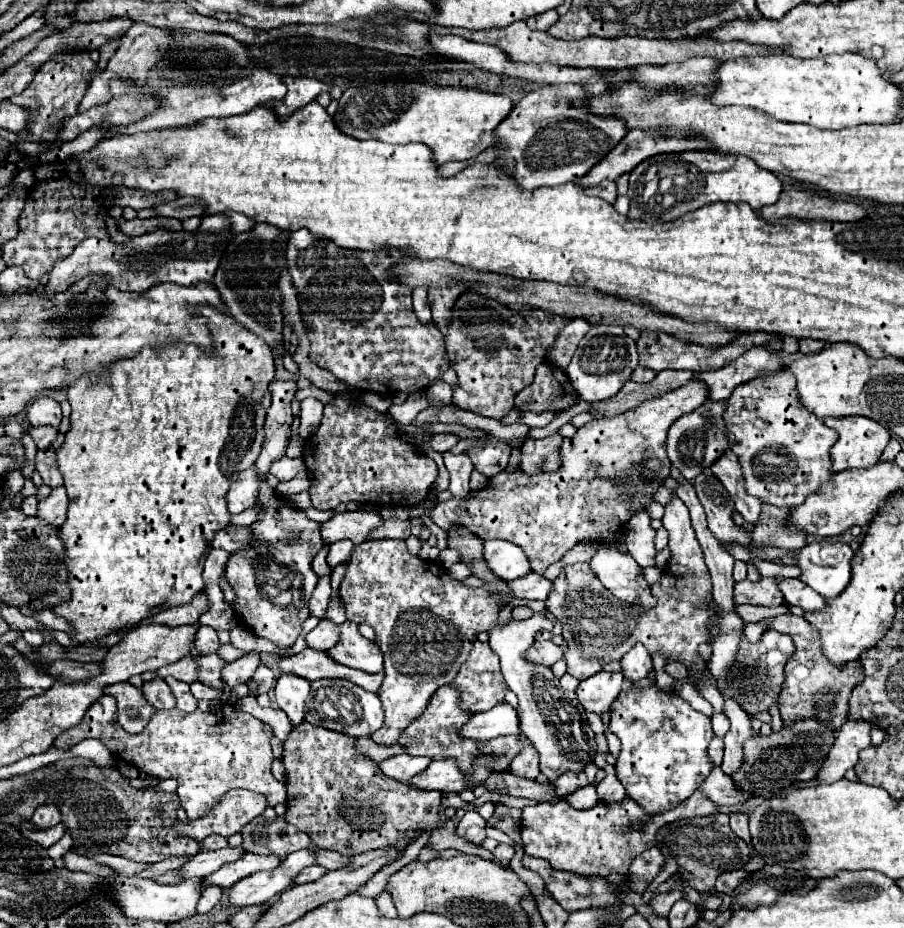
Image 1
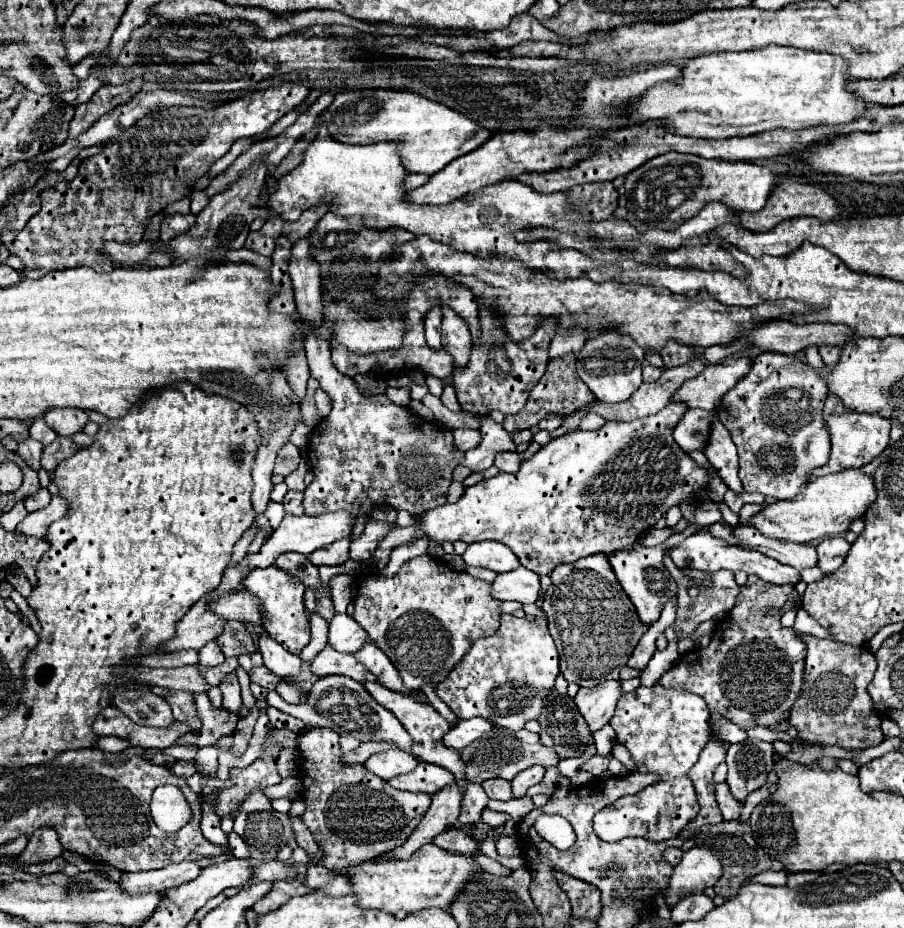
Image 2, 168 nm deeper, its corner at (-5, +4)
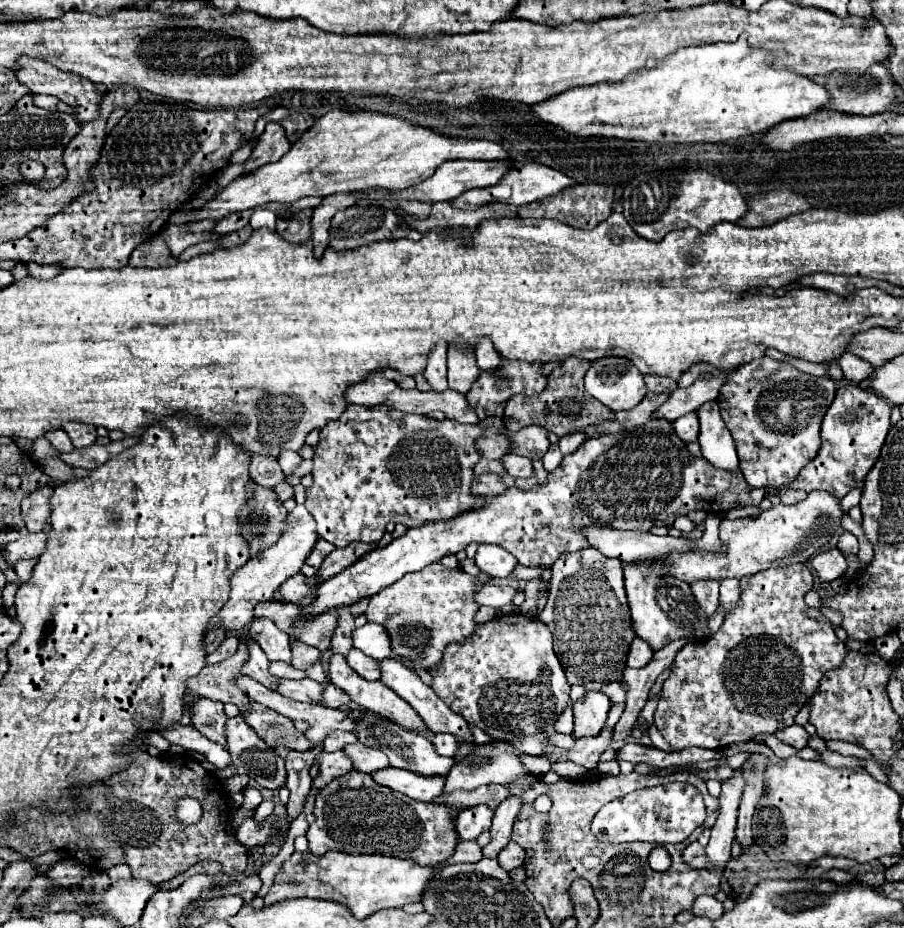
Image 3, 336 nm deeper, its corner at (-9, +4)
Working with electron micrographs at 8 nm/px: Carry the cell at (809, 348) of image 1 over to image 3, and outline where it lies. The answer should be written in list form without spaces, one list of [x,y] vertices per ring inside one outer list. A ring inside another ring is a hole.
[[[843,353],[843,355],[837,359],[837,363],[839,363],[839,367],[843,369],[843,375],[845,375],[849,381],[855,381],[855,383],[867,379],[867,377],[873,373],[873,365],[867,363],[867,361],[863,361],[863,359],[859,359],[859,357],[855,357],[853,353]]]

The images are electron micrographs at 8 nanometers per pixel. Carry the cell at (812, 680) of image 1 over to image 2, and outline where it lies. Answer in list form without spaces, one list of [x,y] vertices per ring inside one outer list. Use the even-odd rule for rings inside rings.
[[[805,633],[797,635],[807,643],[805,681],[801,695],[797,697],[789,715],[789,723],[799,731],[799,739],[845,749],[865,749],[879,745],[885,739],[881,729],[871,729],[865,725],[865,717],[875,713],[873,701],[867,693],[867,685],[871,683],[877,669],[875,655],[865,647],[817,639]]]

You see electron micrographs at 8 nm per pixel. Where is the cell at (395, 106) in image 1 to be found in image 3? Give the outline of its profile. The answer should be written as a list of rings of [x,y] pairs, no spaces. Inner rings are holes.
[[[331,109],[329,113],[325,113],[321,119],[317,119],[317,123],[311,127],[311,129],[307,129],[305,133],[303,133],[303,137],[279,159],[279,161],[275,161],[275,163],[267,163],[267,165],[263,165],[261,169],[257,169],[257,171],[253,171],[253,173],[249,173],[249,175],[241,175],[241,177],[237,177],[233,183],[229,183],[213,201],[209,201],[195,217],[191,217],[189,221],[195,221],[195,219],[213,219],[213,221],[217,221],[217,219],[223,219],[225,215],[229,215],[229,213],[233,213],[233,211],[243,211],[243,209],[253,209],[253,207],[259,207],[259,205],[267,205],[267,203],[273,203],[273,201],[277,201],[277,203],[293,203],[293,201],[297,201],[297,199],[301,199],[301,197],[305,197],[305,195],[317,195],[317,197],[327,197],[327,195],[335,195],[335,193],[343,193],[343,191],[361,191],[361,189],[369,189],[369,187],[387,187],[387,189],[391,189],[391,191],[397,191],[397,189],[407,189],[407,187],[411,187],[411,185],[417,185],[417,183],[421,183],[421,181],[425,181],[425,179],[429,179],[433,173],[435,173],[435,169],[441,165],[441,163],[445,163],[445,161],[455,161],[455,159],[487,159],[487,161],[493,161],[493,159],[507,159],[507,153],[505,153],[505,149],[499,145],[499,143],[493,143],[493,141],[485,141],[485,139],[467,139],[467,137],[449,137],[449,135],[443,135],[443,133],[439,133],[439,131],[435,131],[435,129],[431,129],[431,127],[421,127],[421,125],[415,125],[415,123],[411,123],[411,121],[405,121],[405,119],[401,119],[401,117],[397,117],[397,115],[387,115],[387,113],[379,113],[379,111],[365,111],[365,109],[355,109],[355,111],[345,111],[345,109]]]

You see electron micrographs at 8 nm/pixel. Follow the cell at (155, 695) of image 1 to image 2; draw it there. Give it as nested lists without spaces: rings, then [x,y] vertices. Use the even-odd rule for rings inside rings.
[[[171,691],[169,693],[169,705],[173,709],[173,715],[187,723],[193,733],[201,733],[201,727],[195,727],[199,725],[199,713],[197,713],[197,705],[195,705],[195,699],[193,699],[193,693],[187,693],[187,691]]]

